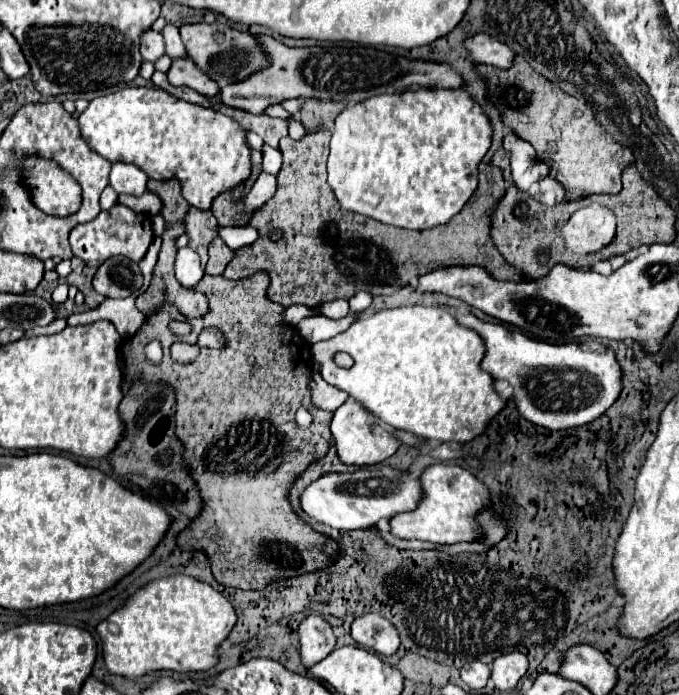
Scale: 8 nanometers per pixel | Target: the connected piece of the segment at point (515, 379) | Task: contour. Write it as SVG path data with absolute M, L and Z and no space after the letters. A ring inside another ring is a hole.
M455 310L453 316L461 326L469 326L485 340L487 354L481 362L483 370L495 380L507 380L513 386L521 416L537 426L549 430L585 426L601 416L621 394L623 372L615 352L595 338L589 338L589 342L549 344L511 332L503 324L481 322L475 316L459 316Z

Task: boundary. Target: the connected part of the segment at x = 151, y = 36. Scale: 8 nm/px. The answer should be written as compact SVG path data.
M145 32L143 38L141 38L141 56L143 60L147 62L155 62L159 60L161 56L165 54L165 42L163 42L163 36L159 32Z

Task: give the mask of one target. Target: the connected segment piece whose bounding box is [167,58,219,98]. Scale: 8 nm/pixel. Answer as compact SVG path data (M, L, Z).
M177 58L173 60L173 66L169 70L169 82L173 86L189 86L193 90L197 90L199 94L213 98L219 94L219 86L215 80L211 80L209 76L205 76L205 72L201 72L193 60L189 62L187 58Z

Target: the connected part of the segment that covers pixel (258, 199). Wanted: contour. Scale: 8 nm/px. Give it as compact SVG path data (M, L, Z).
M261 172L261 176L257 178L255 186L251 188L251 192L247 194L247 198L243 200L243 204L251 210L257 210L261 208L269 198L273 198L273 192L277 190L277 178L267 174L267 172Z

